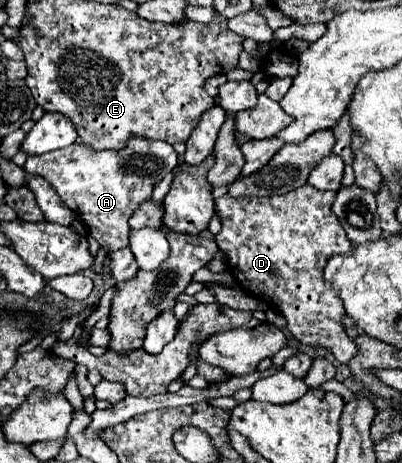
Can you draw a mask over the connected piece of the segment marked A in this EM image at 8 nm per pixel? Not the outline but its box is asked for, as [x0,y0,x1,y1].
[25,137,177,253]

